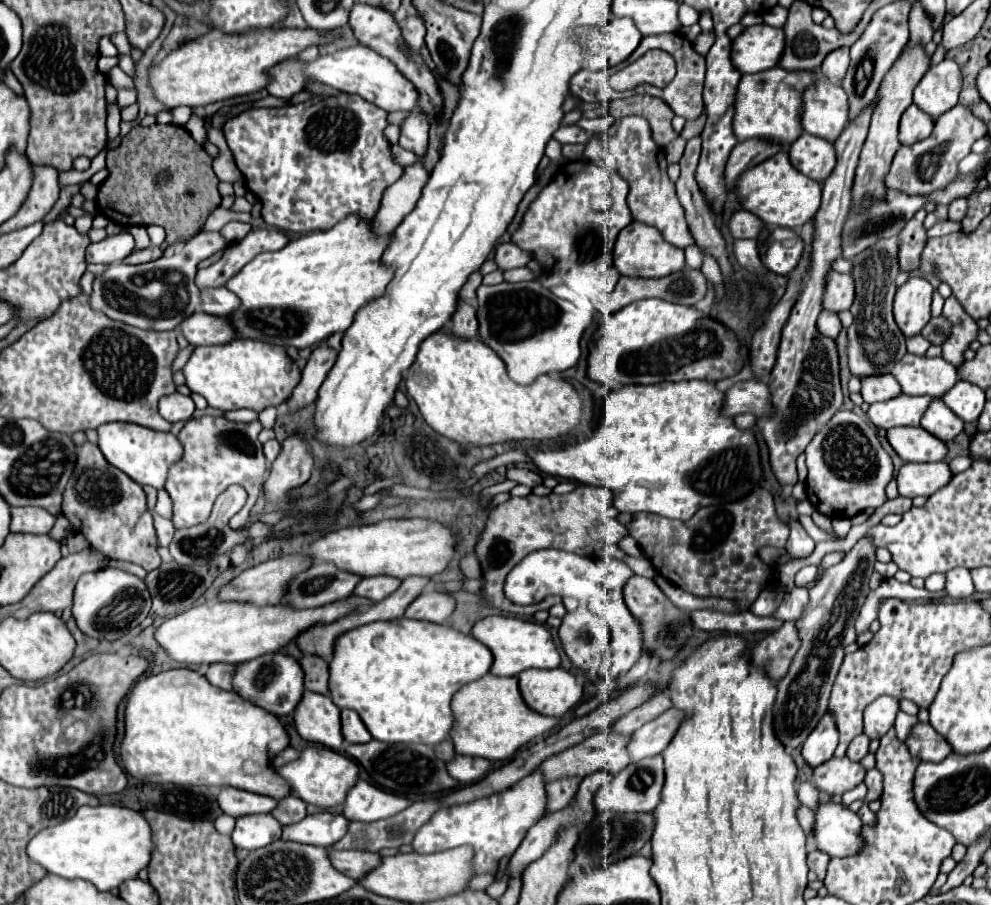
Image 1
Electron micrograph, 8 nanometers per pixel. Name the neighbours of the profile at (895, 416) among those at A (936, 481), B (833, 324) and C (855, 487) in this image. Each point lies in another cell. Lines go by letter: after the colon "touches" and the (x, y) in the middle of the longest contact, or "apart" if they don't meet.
A: apart
B: apart
C: touches (871, 423)

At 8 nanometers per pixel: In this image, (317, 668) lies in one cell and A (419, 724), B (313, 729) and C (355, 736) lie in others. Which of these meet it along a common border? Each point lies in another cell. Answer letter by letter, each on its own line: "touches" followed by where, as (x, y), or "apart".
A: touches (328, 679)
B: touches (316, 692)
C: apart

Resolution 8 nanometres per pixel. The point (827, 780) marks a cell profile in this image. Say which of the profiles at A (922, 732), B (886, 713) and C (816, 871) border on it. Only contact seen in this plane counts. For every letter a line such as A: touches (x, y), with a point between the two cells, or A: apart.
A: apart
B: apart
C: apart

